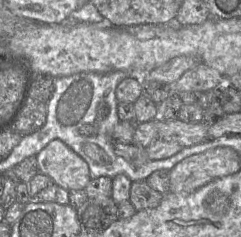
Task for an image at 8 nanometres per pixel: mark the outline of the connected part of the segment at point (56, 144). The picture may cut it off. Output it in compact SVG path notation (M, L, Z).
M59 139L49 142L36 159L39 172L67 191L85 190L91 180L88 164Z

